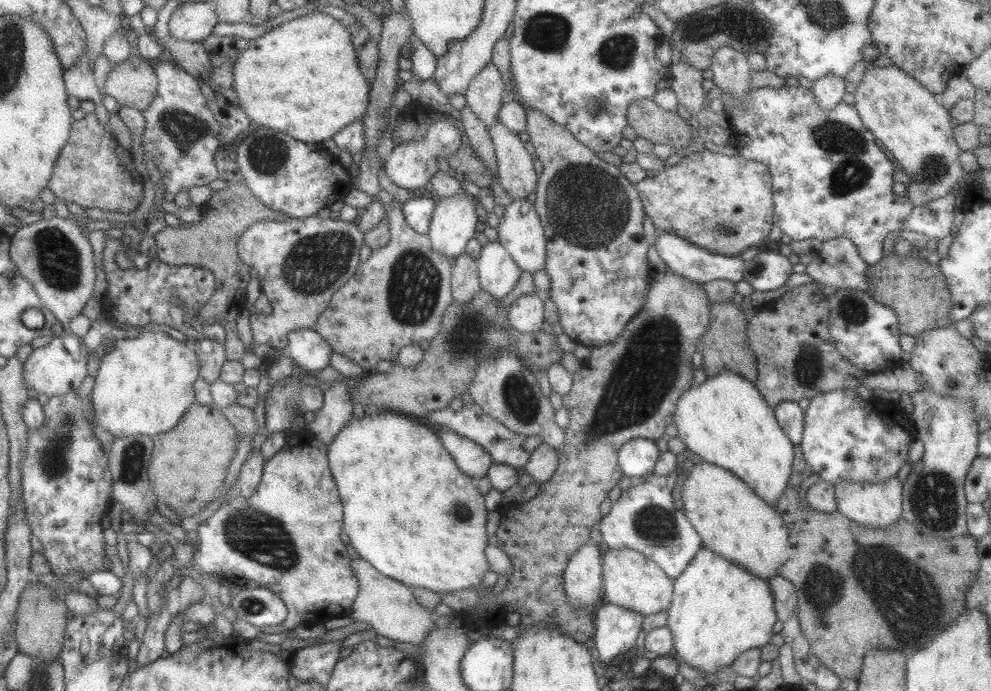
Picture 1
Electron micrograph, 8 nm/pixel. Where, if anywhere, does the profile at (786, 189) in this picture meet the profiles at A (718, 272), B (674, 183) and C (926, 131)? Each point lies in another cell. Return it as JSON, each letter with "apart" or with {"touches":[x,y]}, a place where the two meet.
{"A":"apart","B":{"touches":[770,180]},"C":{"touches":[862,122]}}

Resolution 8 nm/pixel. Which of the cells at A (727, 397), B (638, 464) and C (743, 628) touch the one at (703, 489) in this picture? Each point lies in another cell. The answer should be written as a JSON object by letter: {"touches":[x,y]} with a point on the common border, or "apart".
{"A":{"touches":[738,479]},"B":"apart","C":{"touches":[734,563]}}

